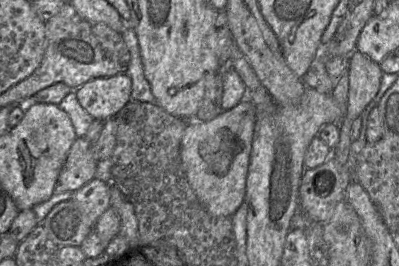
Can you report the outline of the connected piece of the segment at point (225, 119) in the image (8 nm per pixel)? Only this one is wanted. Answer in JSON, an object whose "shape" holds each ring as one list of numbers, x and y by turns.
{"shape":[[245,98,211,121,188,122,181,141,183,170,199,202,213,216,232,217,245,201,255,120,255,106]]}

